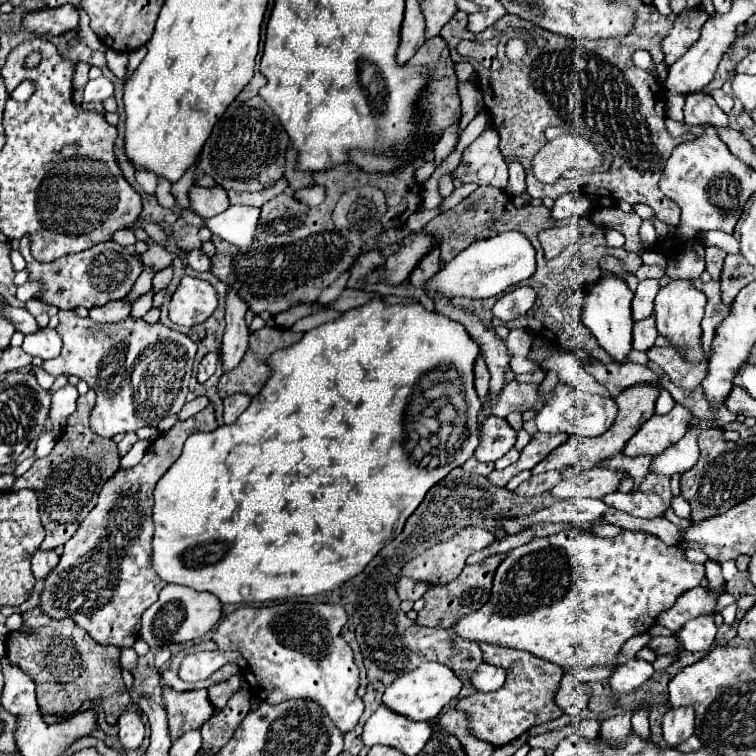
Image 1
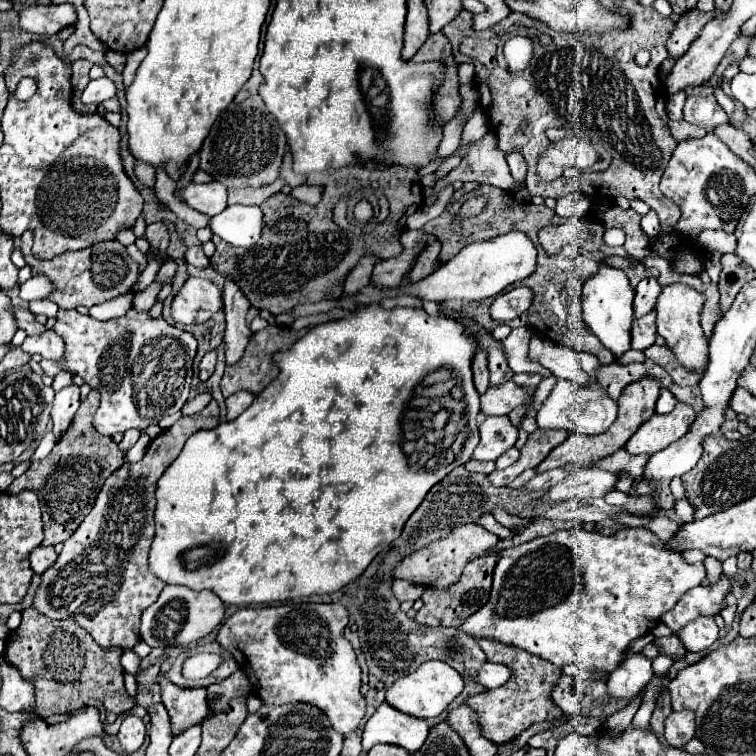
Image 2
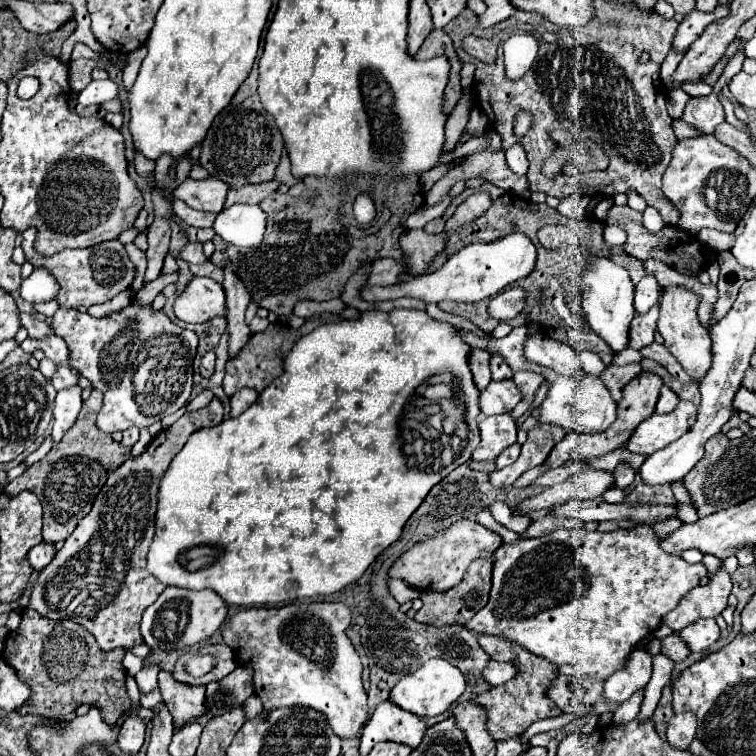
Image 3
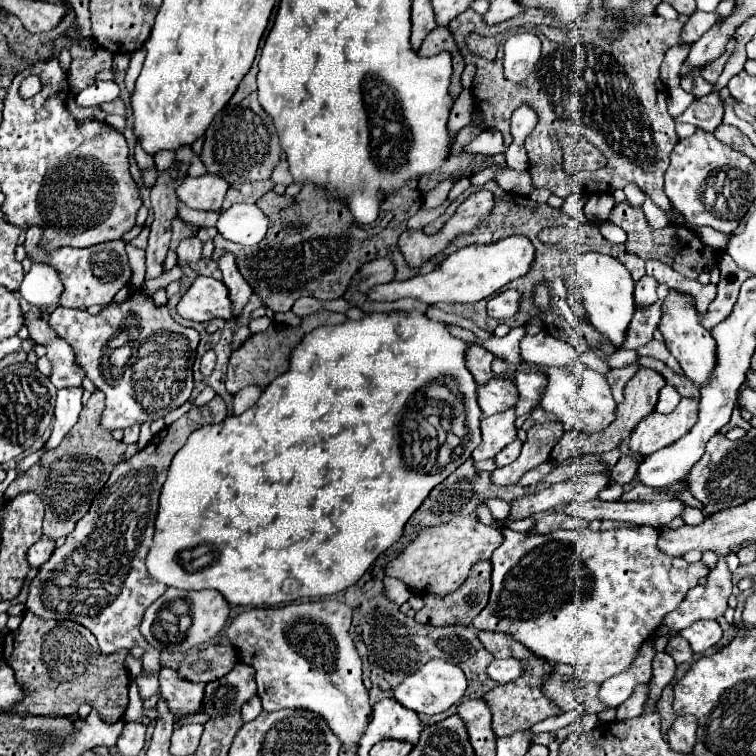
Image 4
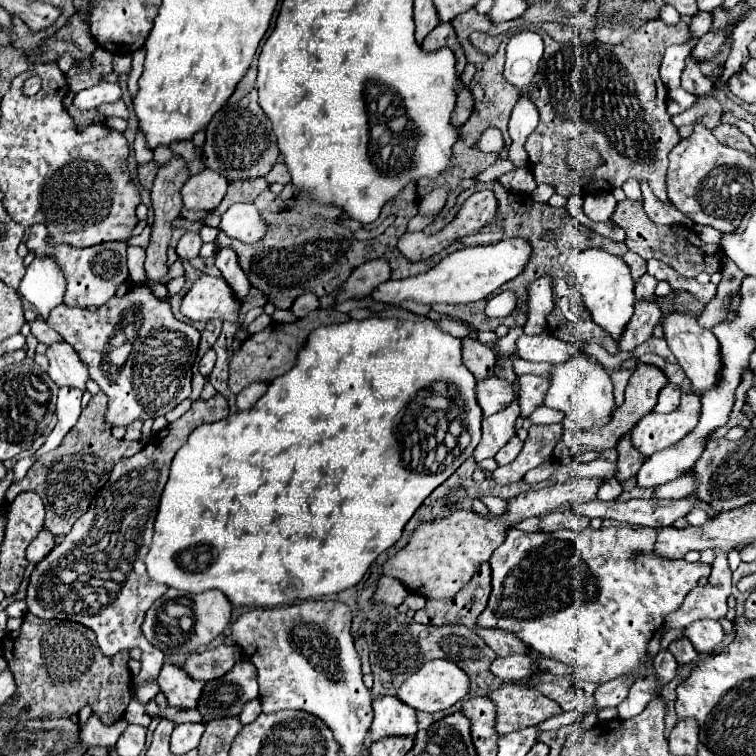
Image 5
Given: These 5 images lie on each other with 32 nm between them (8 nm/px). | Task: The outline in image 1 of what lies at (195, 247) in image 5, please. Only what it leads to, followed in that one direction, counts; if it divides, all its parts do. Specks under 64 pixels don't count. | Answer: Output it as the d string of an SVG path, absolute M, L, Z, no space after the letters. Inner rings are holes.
M192 250L188 254L188 264L196 272L208 272L210 270L210 258L202 250Z

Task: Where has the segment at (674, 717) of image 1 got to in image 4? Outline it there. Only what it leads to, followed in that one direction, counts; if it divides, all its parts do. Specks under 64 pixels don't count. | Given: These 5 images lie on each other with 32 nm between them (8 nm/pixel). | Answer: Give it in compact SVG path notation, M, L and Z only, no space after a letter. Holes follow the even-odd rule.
M692 714L678 716L668 730L668 744L676 752L692 752L696 742L696 718Z

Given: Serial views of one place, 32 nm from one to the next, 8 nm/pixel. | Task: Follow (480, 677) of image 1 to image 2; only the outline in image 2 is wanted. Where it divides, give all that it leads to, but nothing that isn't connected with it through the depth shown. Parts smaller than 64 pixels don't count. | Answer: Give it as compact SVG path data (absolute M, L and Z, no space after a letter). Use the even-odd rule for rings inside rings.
M486 662L486 664L478 670L476 682L478 682L484 690L494 690L494 688L500 688L500 686L508 680L508 674L510 674L510 670L508 670L506 666Z

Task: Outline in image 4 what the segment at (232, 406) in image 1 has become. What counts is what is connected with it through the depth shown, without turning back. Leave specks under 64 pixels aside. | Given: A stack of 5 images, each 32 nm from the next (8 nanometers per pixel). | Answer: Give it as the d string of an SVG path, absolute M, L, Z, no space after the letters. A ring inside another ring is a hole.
M248 386L248 388L242 388L238 394L234 394L234 414L242 414L252 404L256 404L260 394L262 394L262 388L258 386Z

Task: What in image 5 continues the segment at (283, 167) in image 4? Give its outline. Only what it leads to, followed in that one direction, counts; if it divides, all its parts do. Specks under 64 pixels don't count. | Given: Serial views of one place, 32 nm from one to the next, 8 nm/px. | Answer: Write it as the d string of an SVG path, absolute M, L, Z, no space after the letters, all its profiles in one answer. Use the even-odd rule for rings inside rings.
M278 162L272 170L270 170L270 174L268 174L268 178L266 178L268 182L280 182L280 184L290 184L290 174L288 174L288 168L286 168L286 164L284 162Z

